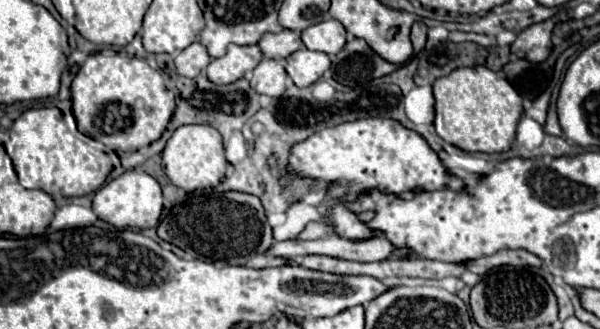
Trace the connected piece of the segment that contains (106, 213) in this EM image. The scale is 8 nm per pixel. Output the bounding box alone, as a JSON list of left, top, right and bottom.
[92,169,162,229]

